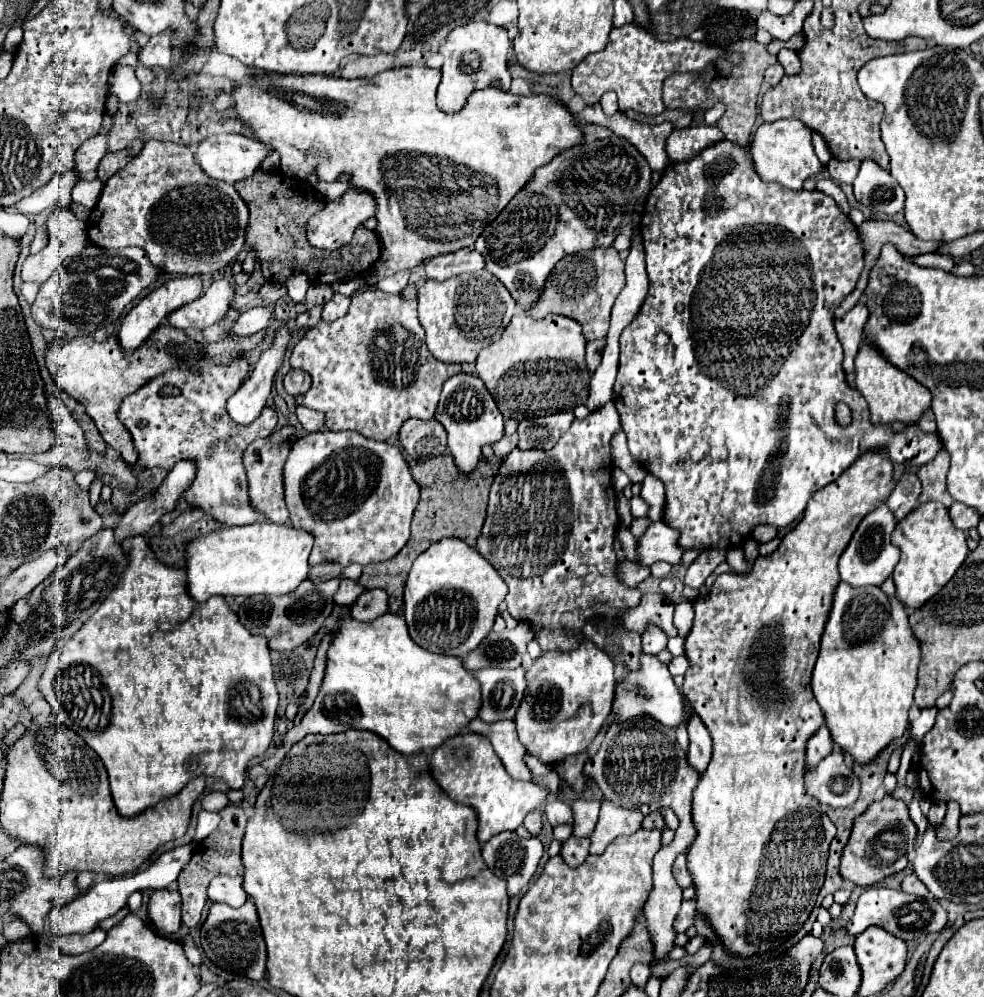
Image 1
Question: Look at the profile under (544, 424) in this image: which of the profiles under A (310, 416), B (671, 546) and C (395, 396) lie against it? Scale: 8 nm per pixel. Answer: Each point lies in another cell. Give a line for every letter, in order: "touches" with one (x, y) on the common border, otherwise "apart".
A: apart
B: apart
C: apart

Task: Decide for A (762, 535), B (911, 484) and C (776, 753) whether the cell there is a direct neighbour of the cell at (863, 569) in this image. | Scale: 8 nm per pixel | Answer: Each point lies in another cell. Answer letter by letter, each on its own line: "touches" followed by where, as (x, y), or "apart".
A: apart
B: touches (891, 512)
C: touches (852, 536)

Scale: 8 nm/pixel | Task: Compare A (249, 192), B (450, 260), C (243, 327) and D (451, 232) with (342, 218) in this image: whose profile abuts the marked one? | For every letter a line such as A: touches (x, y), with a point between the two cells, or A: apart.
A: touches (326, 249)
B: apart
C: apart
D: touches (370, 193)

